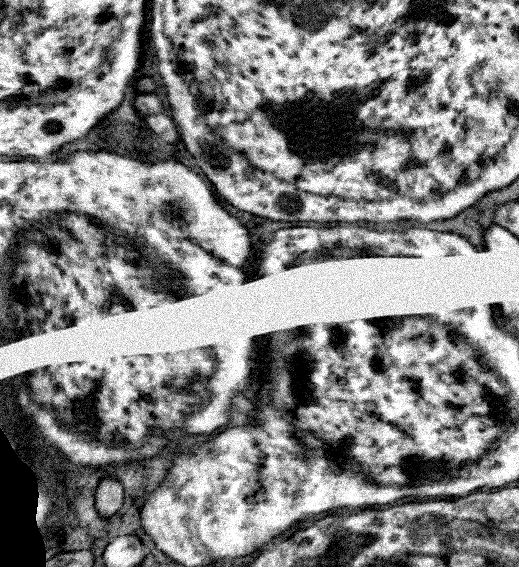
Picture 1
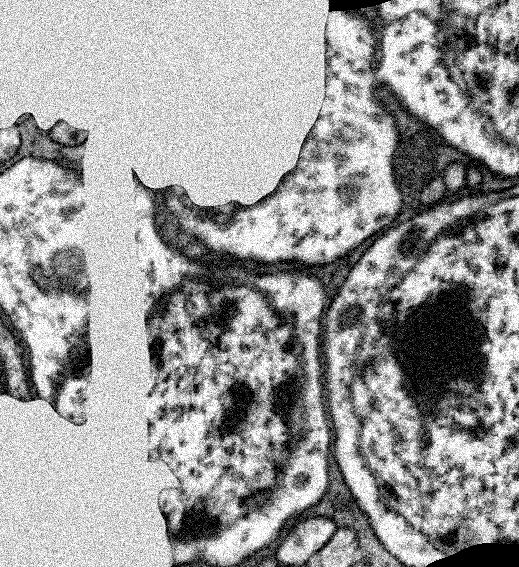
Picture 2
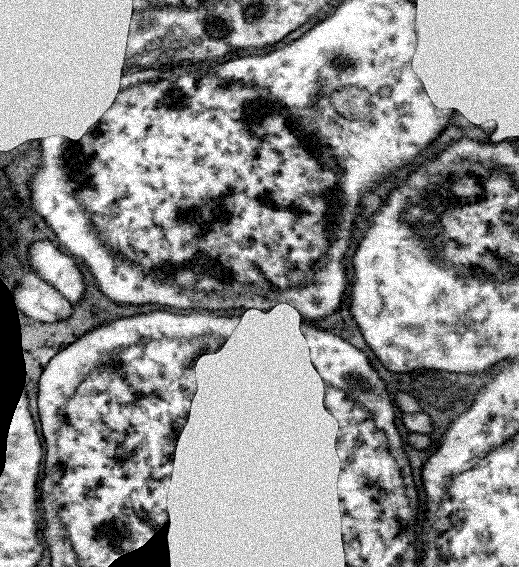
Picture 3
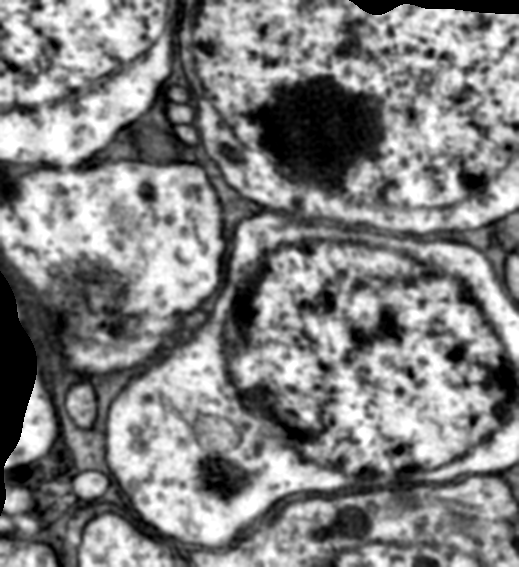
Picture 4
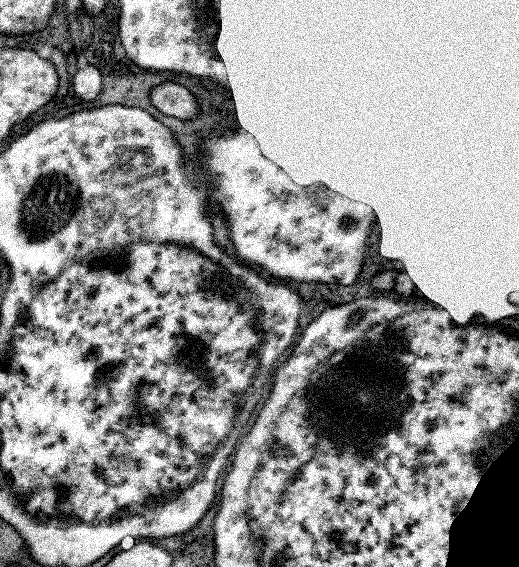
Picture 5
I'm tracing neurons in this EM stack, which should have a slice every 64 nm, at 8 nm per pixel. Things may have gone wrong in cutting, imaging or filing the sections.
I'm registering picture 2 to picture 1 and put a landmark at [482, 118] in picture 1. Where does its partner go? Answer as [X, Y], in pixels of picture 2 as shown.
[434, 506]

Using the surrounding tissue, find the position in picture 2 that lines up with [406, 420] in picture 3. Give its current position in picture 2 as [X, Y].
[450, 200]

